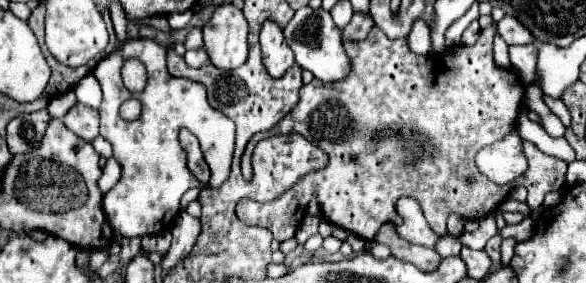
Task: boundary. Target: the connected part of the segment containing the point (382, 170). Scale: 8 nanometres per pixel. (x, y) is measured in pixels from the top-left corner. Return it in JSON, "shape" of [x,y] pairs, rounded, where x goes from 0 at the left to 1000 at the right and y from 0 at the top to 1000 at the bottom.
{"shape":[[[843,85],[826,106],[819,141],[809,163],[778,163],[771,184],[754,191],[706,191],[696,170],[696,134],[662,134],[652,106],[635,99],[631,120],[614,148],[587,148],[590,184],[604,219],[604,247],[590,290],[553,297],[539,276],[529,297],[519,297],[512,318],[509,375],[474,431],[478,473],[509,466],[522,495],[543,509],[560,551],[563,572],[553,601],[522,622],[515,643],[498,657],[488,686],[461,721],[437,721],[410,707],[403,756],[413,784],[430,799],[451,799],[464,813],[468,841],[485,855],[502,834],[526,707],[536,693],[549,728],[549,763],[618,848],[635,848],[652,792],[669,784],[683,792],[683,763],[672,742],[672,714],[683,693],[703,693],[717,714],[727,784],[744,827],[761,827],[765,756],[775,749],[795,777],[816,777],[846,742],[870,686],[877,657],[898,657],[901,700],[898,721],[904,742],[922,742],[928,693],[942,671],[956,671],[966,643],[966,572],[932,551],[910,505],[892,498],[892,537],[901,569],[898,608],[870,650],[846,650],[816,608],[809,551],[819,523],[863,488],[881,445],[881,382],[887,403],[894,311],[887,276],[863,240],[850,240],[840,205],[840,134]]]}

